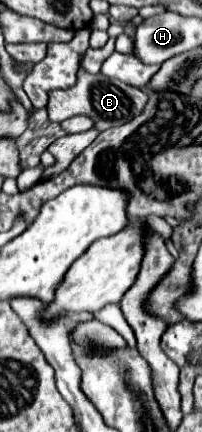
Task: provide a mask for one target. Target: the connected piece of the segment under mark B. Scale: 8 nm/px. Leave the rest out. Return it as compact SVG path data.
M79 70L75 86L49 92L47 112L49 112L49 118L53 122L63 122L63 120L77 116L77 114L89 116L93 120L95 130L103 132L103 130L109 130L111 126L121 126L123 122L129 122L131 118L141 114L145 102L147 102L147 94L139 88L131 88L125 82L115 80L115 78L107 78L103 74L89 74L85 70Z

